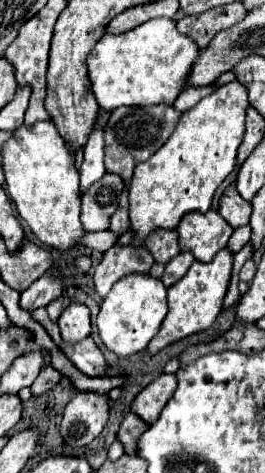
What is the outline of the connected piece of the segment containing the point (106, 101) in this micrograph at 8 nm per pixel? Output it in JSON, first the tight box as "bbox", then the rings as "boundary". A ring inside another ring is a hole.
{"bbox":[87,18,197,112],"boundary":[[[155,18],[125,34],[105,34],[87,56],[87,74],[97,104],[107,112],[119,106],[173,104],[197,56],[197,44],[179,34],[171,18]]]}

